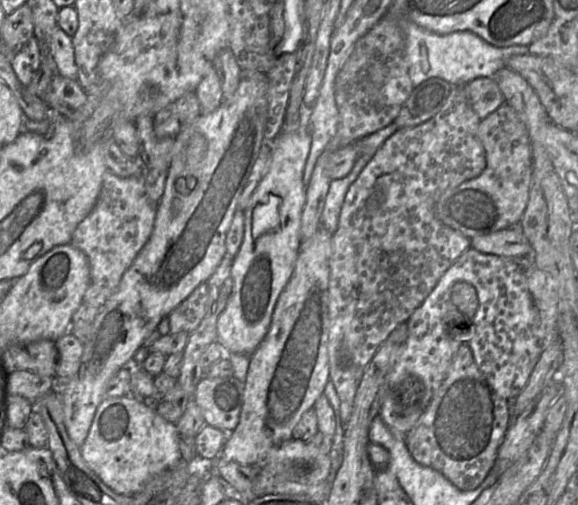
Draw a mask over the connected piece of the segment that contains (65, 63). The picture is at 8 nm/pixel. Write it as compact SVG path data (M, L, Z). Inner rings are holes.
M58 25L51 34L50 53L55 62L56 74L70 79L77 78L72 37L67 35Z

